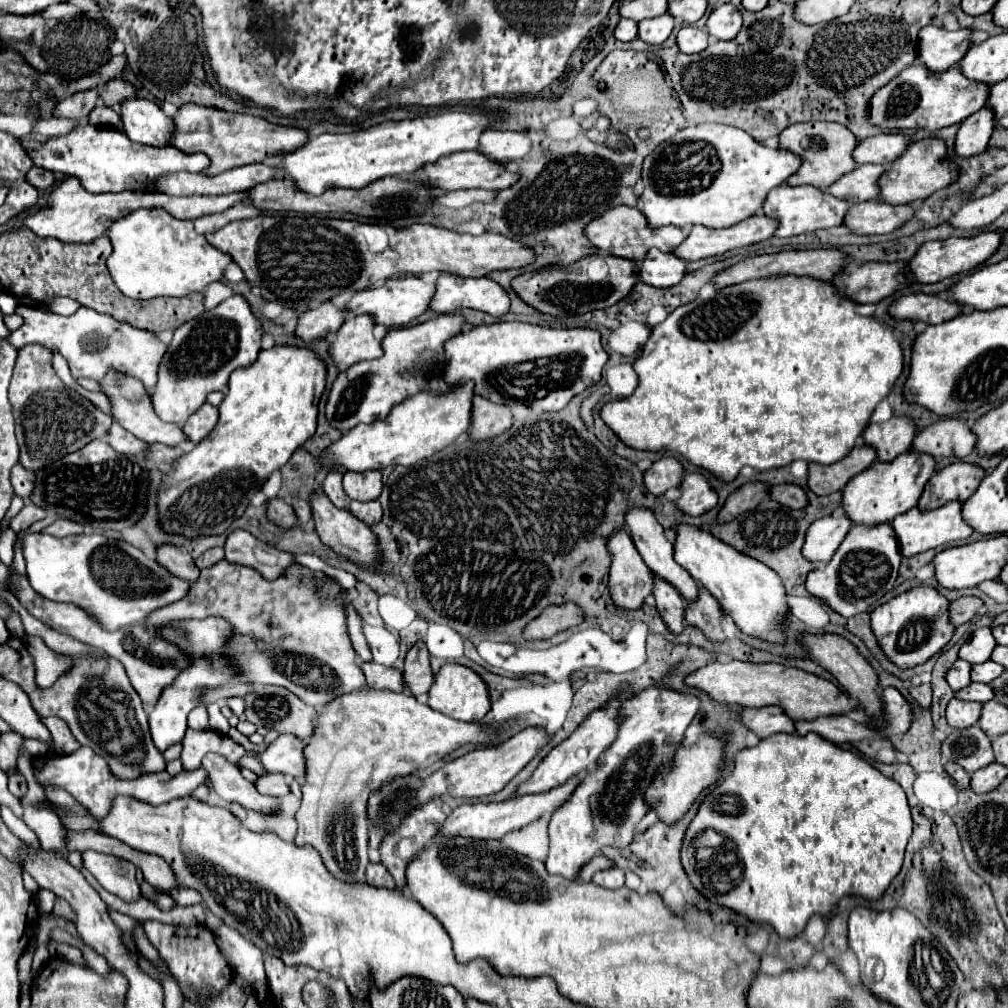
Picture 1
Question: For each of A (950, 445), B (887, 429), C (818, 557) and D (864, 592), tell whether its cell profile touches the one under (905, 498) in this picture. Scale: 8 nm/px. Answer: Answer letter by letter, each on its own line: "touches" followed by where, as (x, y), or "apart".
A: touches (923, 453)
B: touches (894, 459)
C: touches (846, 515)
D: touches (870, 526)

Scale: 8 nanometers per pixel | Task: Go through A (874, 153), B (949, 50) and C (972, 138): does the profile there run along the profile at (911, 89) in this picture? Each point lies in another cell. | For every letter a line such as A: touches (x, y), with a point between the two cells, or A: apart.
A: touches (891, 131)
B: touches (933, 70)
C: touches (972, 114)

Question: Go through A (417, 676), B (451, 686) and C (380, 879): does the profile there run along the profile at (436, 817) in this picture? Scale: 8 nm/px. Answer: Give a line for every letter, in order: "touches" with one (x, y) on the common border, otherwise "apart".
A: apart
B: apart
C: touches (389, 873)

